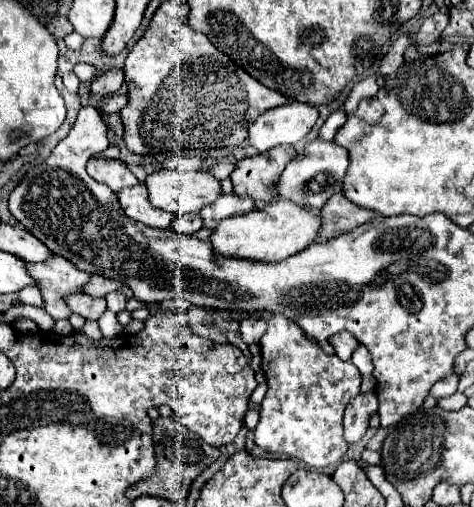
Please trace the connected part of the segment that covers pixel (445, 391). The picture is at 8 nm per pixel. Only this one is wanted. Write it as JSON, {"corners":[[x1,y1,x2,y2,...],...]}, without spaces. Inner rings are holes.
{"corners":[[452,373,452,375,448,375,448,377,440,379,440,381,436,381,430,390,430,394,439,400,442,399,442,397,450,397,450,395,454,395,456,389,458,389,458,375]]}

